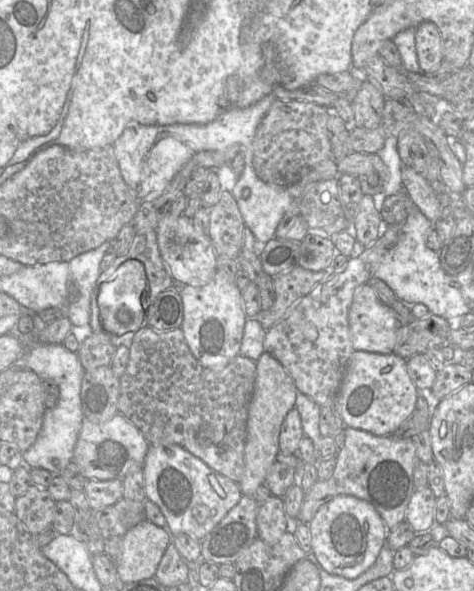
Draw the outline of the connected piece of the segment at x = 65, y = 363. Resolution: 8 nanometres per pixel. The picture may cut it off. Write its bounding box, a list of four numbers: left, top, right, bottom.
[18,343,85,477]

